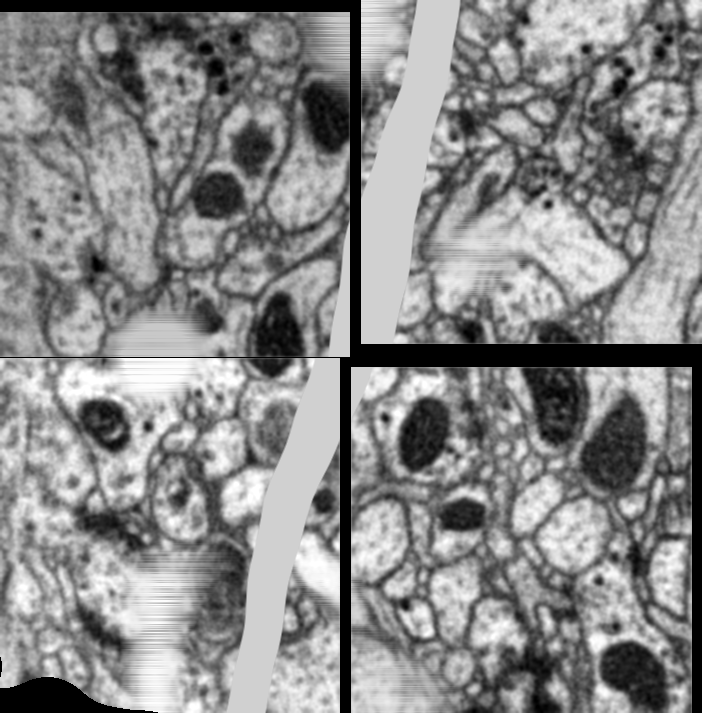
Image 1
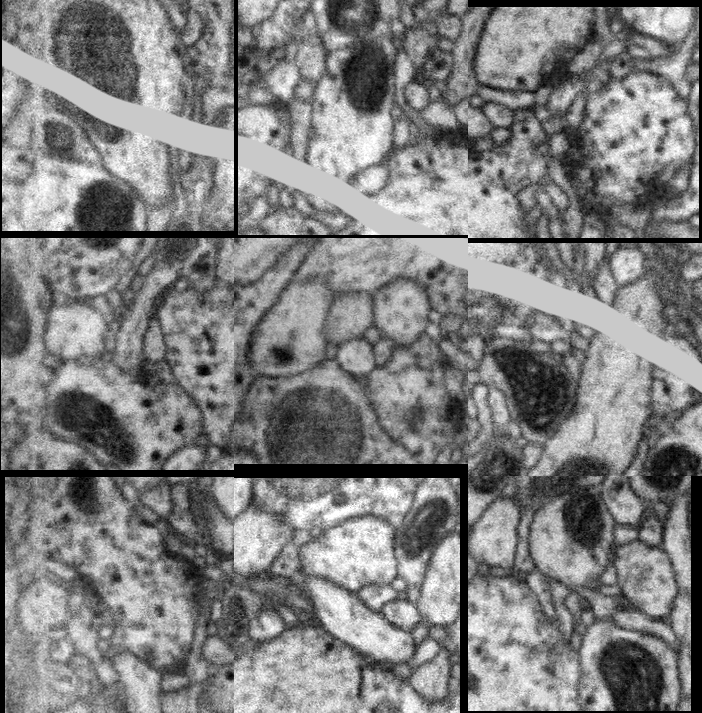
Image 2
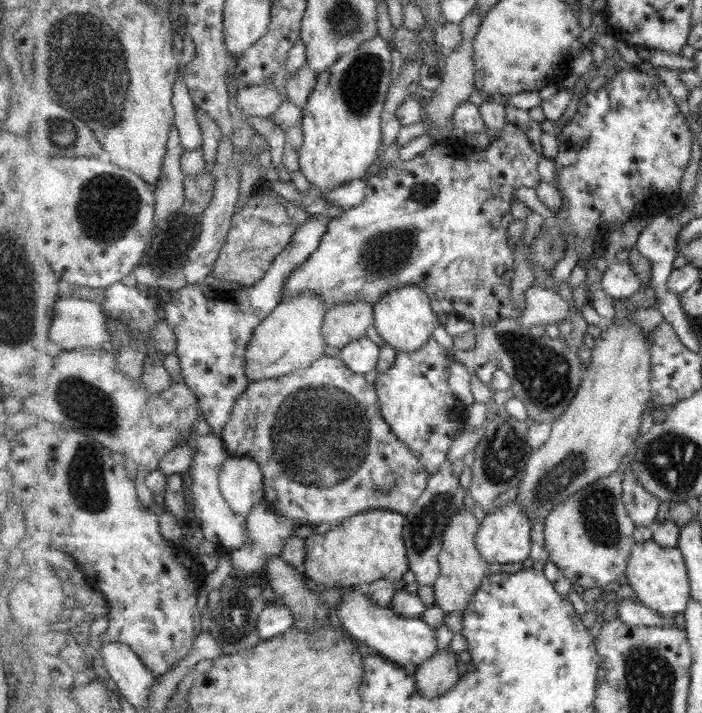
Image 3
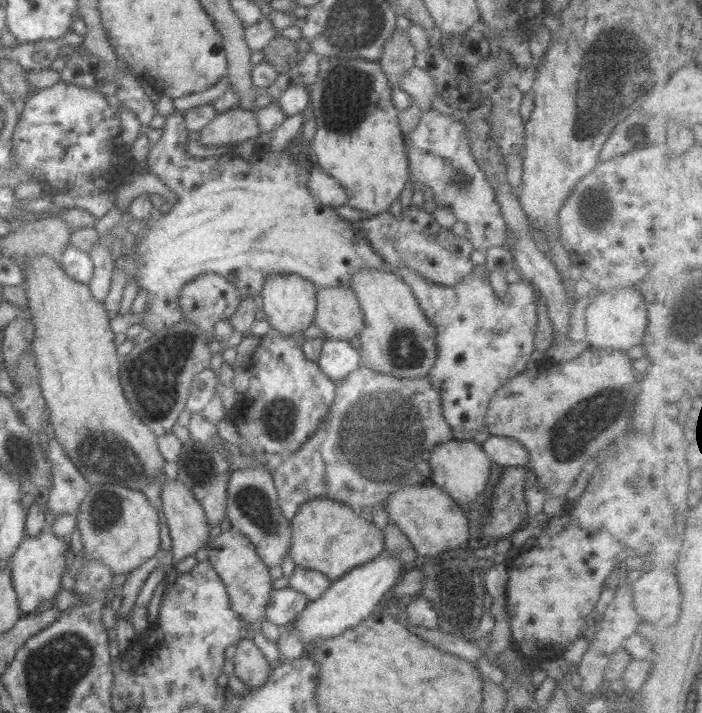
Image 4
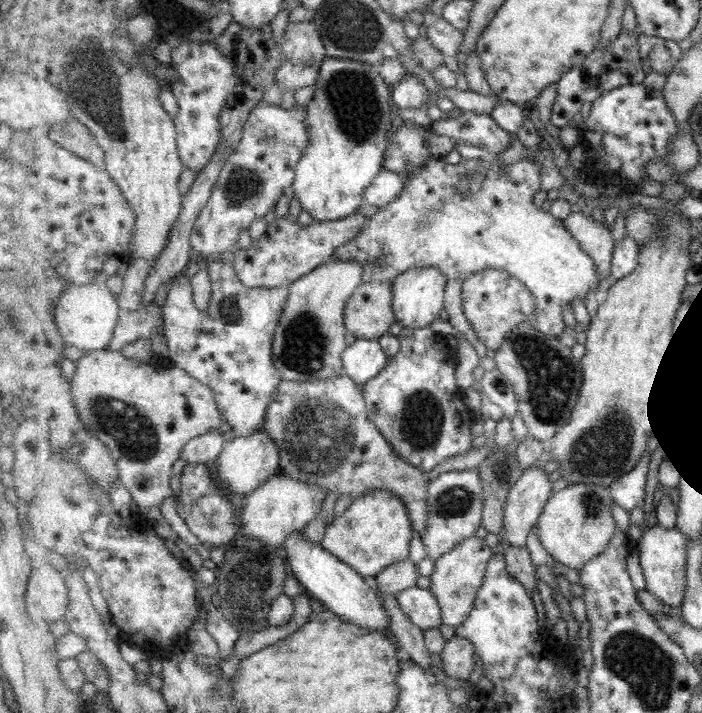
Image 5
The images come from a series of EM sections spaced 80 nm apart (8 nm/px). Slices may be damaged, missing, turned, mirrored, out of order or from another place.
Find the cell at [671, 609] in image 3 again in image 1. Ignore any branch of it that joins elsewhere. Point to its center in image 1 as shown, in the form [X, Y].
[668, 569]

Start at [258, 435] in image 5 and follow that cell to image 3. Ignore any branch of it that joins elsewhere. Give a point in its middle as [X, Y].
[242, 480]

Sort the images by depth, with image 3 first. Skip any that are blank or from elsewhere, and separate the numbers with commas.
3, 2, 4, 5, 1

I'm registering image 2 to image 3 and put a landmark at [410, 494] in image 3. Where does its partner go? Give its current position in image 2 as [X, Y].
[397, 506]

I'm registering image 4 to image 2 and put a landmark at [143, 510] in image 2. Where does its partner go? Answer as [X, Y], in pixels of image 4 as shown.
[558, 498]

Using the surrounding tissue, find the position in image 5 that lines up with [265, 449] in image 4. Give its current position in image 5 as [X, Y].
[436, 449]

